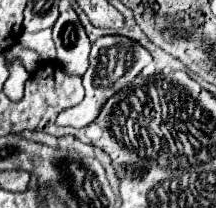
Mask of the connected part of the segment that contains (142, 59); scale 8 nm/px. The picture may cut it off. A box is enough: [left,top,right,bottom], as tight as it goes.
[58,35,152,129]

